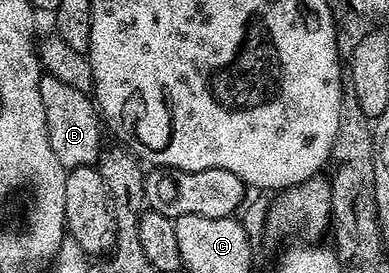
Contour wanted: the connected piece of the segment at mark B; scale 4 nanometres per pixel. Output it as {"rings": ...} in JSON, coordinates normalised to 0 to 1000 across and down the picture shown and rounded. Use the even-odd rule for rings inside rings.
{"rings":[[[121,267],[103,278],[103,337],[108,341],[108,399],[118,399],[118,513],[121,549],[159,590],[159,604],[177,619],[188,612],[234,612],[254,586],[262,564],[257,538],[257,480],[262,440],[257,410],[247,403],[239,352],[221,337],[190,326]]]}

